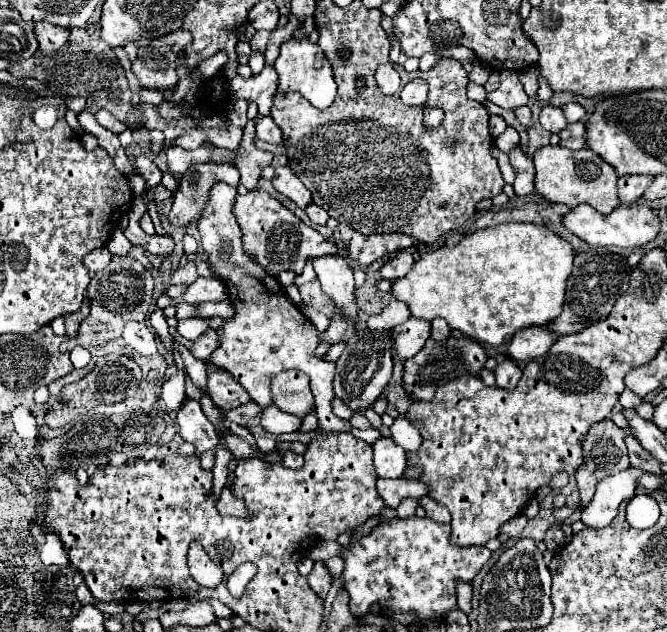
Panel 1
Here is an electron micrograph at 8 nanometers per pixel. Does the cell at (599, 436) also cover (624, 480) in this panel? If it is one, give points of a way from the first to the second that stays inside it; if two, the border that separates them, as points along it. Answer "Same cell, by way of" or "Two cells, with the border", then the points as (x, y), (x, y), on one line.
Two cells, with the border (581, 509), (585, 508), (595, 496), (599, 481), (611, 475), (616, 475), (619, 471), (629, 469), (630, 466)

